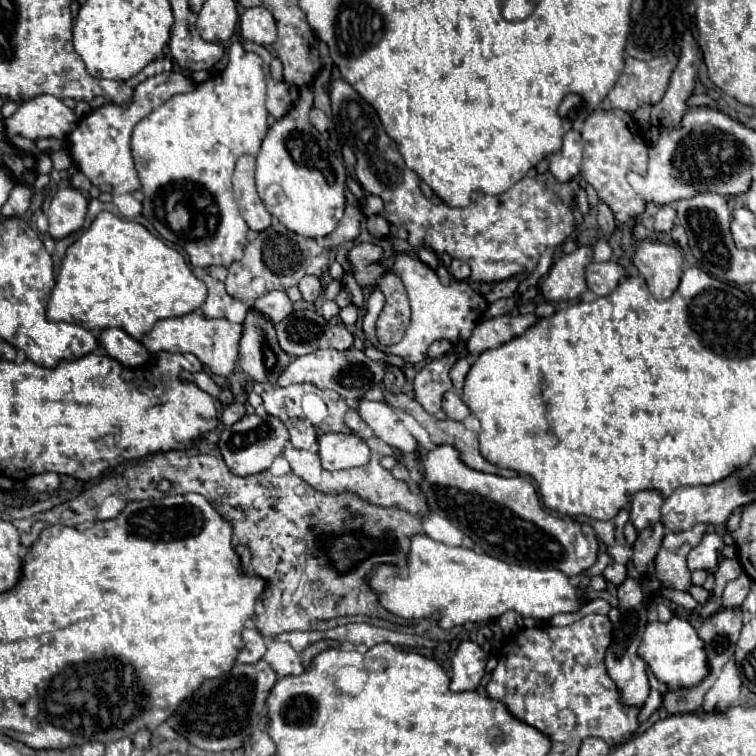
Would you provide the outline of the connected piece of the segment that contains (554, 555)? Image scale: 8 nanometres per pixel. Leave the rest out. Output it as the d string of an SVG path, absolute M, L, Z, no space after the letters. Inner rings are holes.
M450 445L436 447L434 451L426 453L420 463L426 471L420 489L428 497L430 511L436 511L440 517L464 531L486 555L504 559L506 563L520 563L524 567L560 569L568 577L580 575L594 565L598 557L598 541L592 527L582 527L576 521L564 521L544 511L528 477L517 475L506 479L468 469L460 461L458 451ZM578 531L586 533L590 543L590 553L584 559L576 557L574 549Z

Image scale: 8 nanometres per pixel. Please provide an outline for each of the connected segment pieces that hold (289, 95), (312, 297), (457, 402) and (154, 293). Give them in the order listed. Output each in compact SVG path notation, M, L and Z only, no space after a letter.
M266 77L266 81L268 81L266 109L276 119L282 119L292 109L292 105L296 103L298 89L294 85L284 83L284 81L274 81L272 77Z
M306 275L306 277L300 281L298 287L300 287L300 293L302 293L304 301L314 303L314 301L322 295L322 285L320 285L320 279L318 279L318 277Z
M448 391L442 399L442 409L446 411L446 415L454 421L464 421L470 415L470 409L466 407L466 403L460 399L458 393Z
M102 211L92 225L74 241L62 261L56 287L50 295L46 317L50 321L78 323L90 331L100 331L106 327L124 329L130 337L142 339L156 321L166 317L182 317L202 307L206 299L206 287L194 277L189 264L173 247L162 239L154 237L144 225L128 219L120 219L108 211Z

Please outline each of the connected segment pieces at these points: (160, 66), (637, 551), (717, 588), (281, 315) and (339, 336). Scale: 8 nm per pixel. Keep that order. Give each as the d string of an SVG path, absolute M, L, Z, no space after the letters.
M166 58L158 59L148 64L139 74L132 77L132 79L128 79L126 83L128 83L128 85L132 85L134 88L147 78L153 77L154 75L158 75L163 72L169 72L172 70L172 68L172 61Z
M656 523L638 533L638 539L634 543L634 565L636 565L638 573L646 573L648 563L654 561L658 549L662 545L664 533L666 533L666 527L662 523Z
M722 559L722 563L718 565L718 569L716 569L716 573L714 573L716 583L714 583L712 593L714 593L716 597L720 597L722 591L724 591L724 585L726 585L728 581L740 577L740 575L742 575L742 567L740 567L740 561L738 561L738 559Z
M270 291L268 295L262 295L260 299L256 299L254 307L274 323L280 323L292 313L292 301L284 291Z
M336 325L336 349L344 351L352 347L352 333L344 325Z

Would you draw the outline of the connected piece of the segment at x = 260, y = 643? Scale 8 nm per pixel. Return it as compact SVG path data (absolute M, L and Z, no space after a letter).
M246 627L242 631L242 639L244 639L244 649L238 655L240 663L256 663L264 657L266 653L266 641L260 635L260 631L256 627Z

